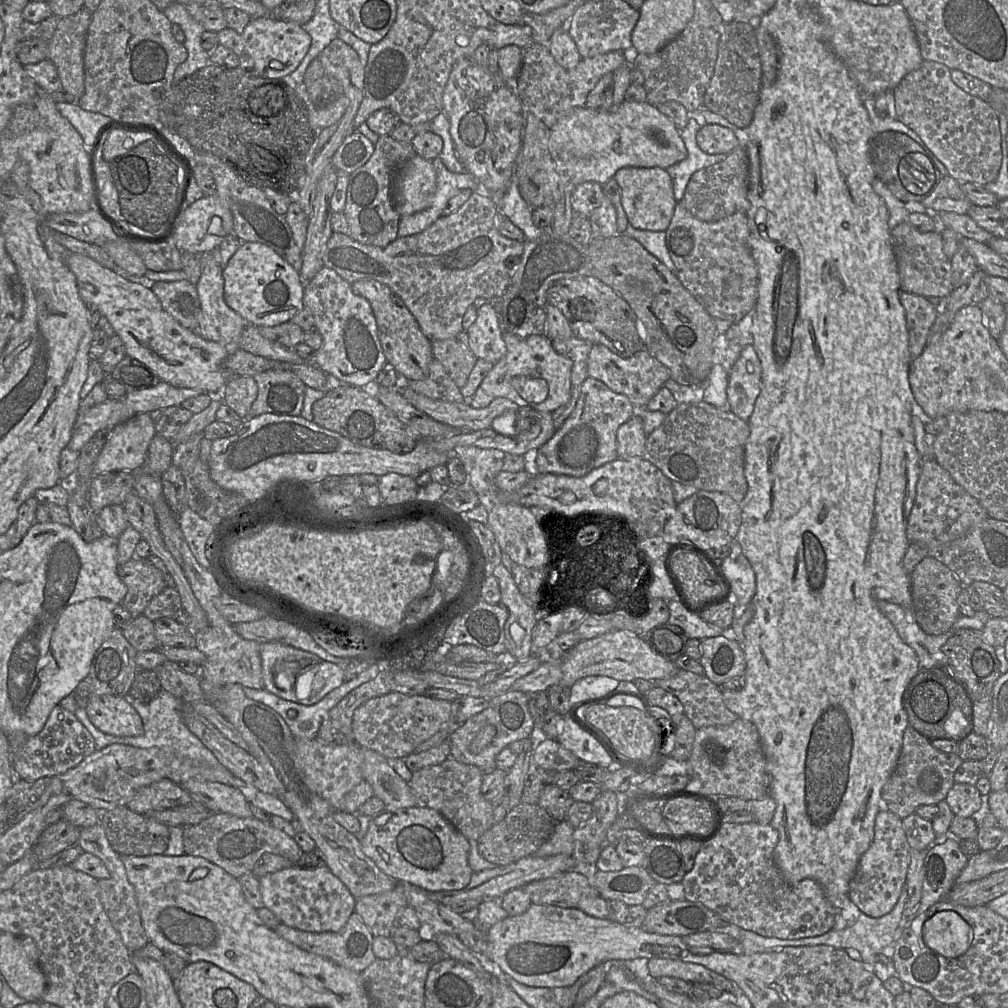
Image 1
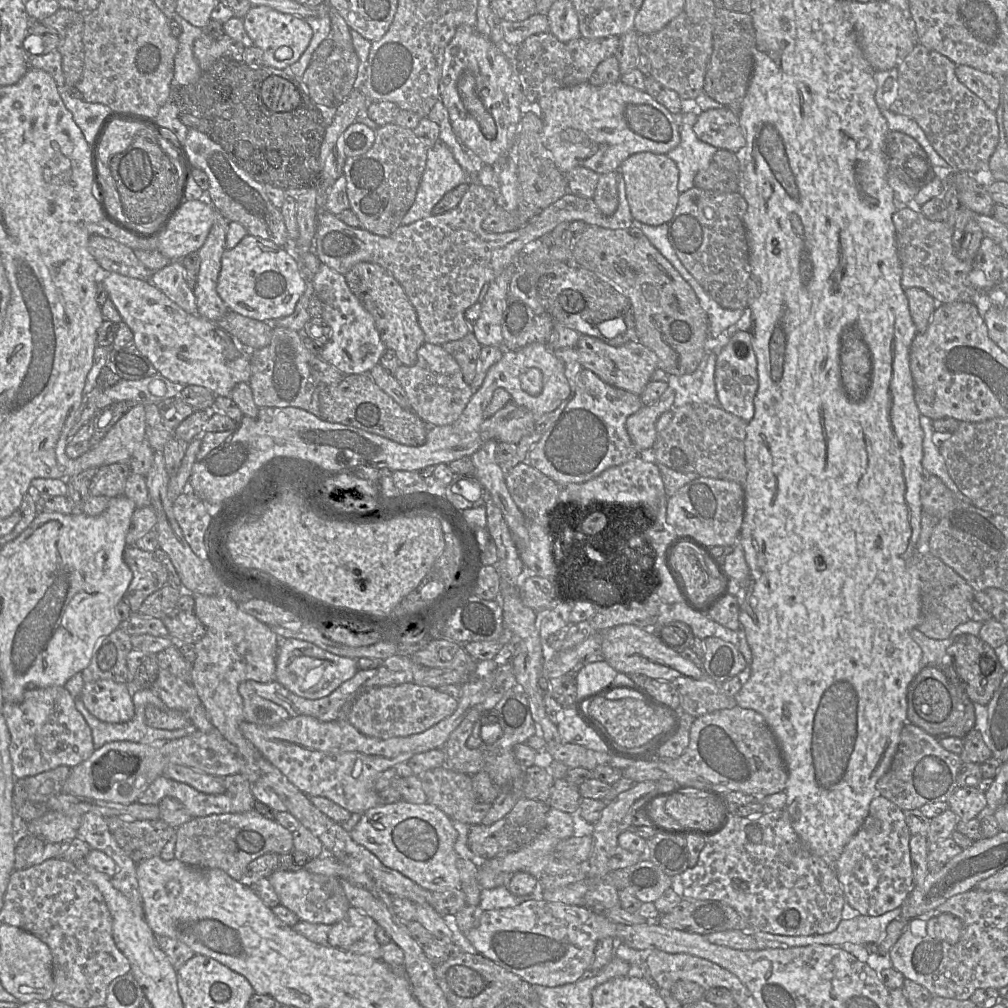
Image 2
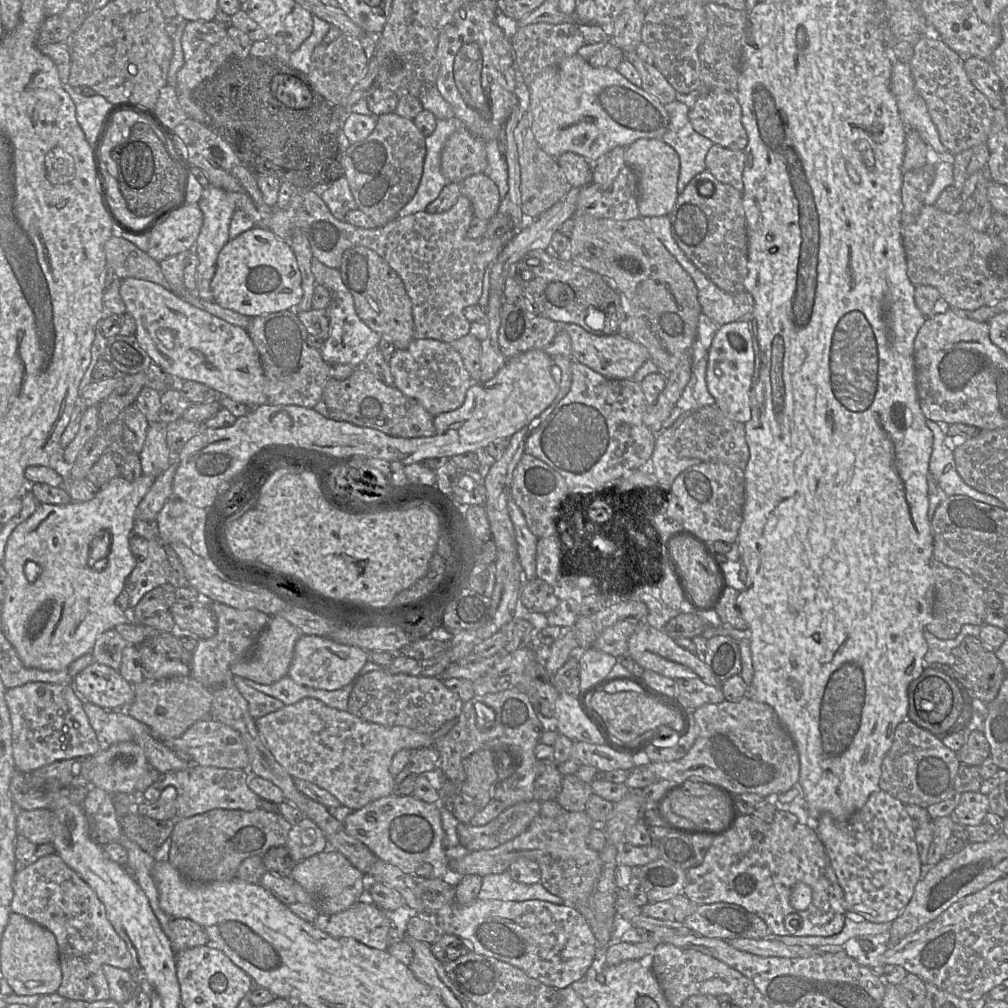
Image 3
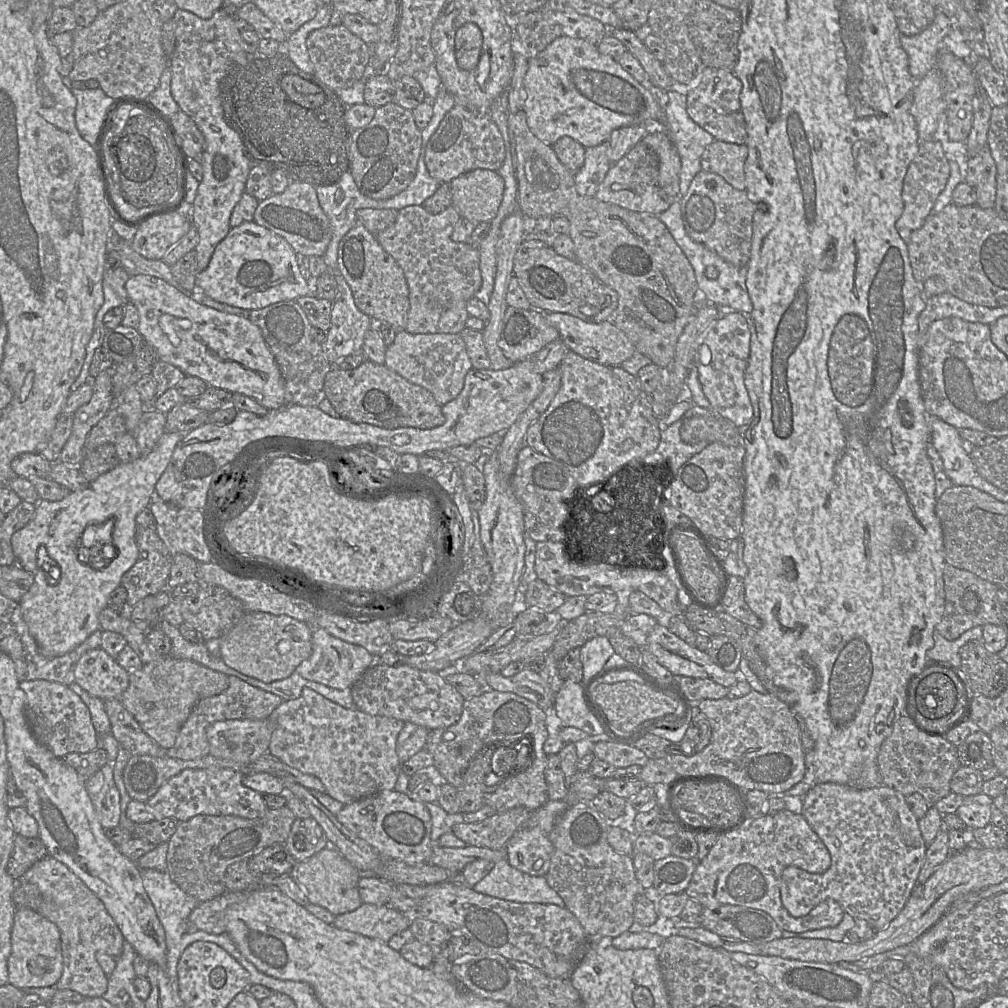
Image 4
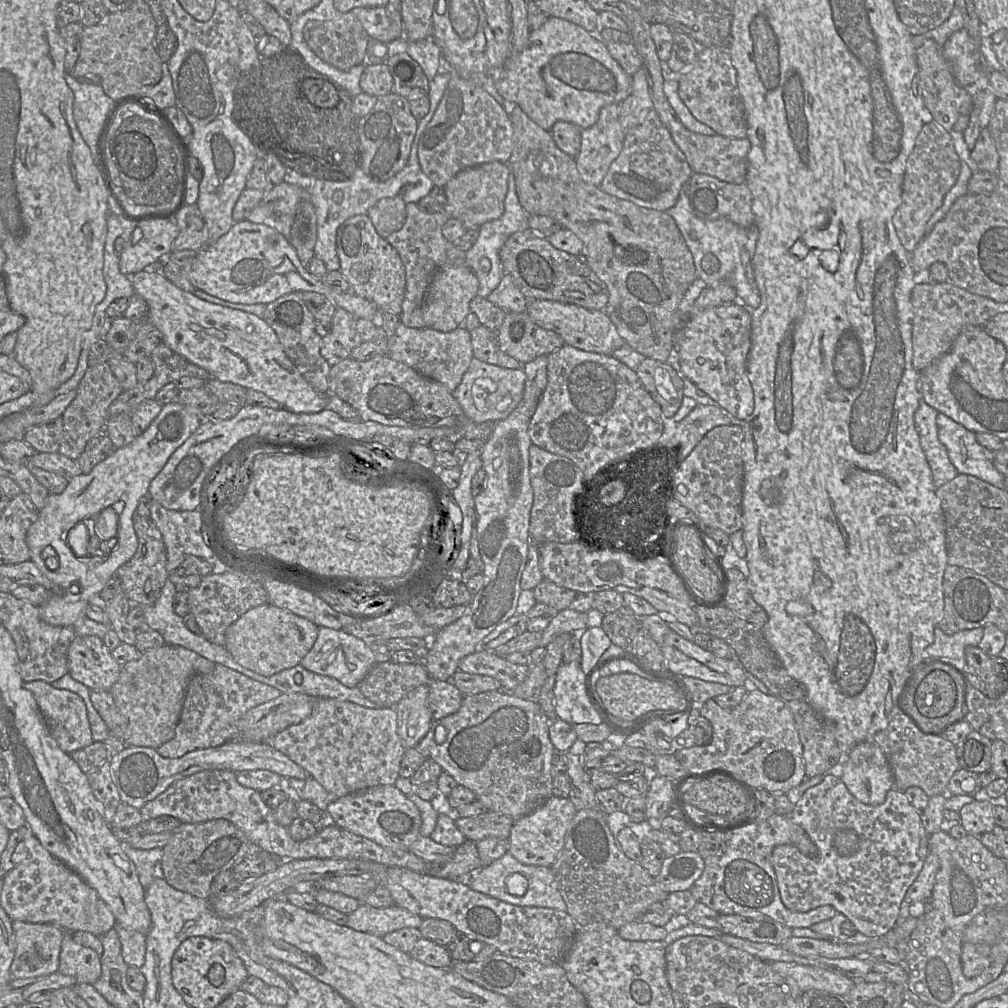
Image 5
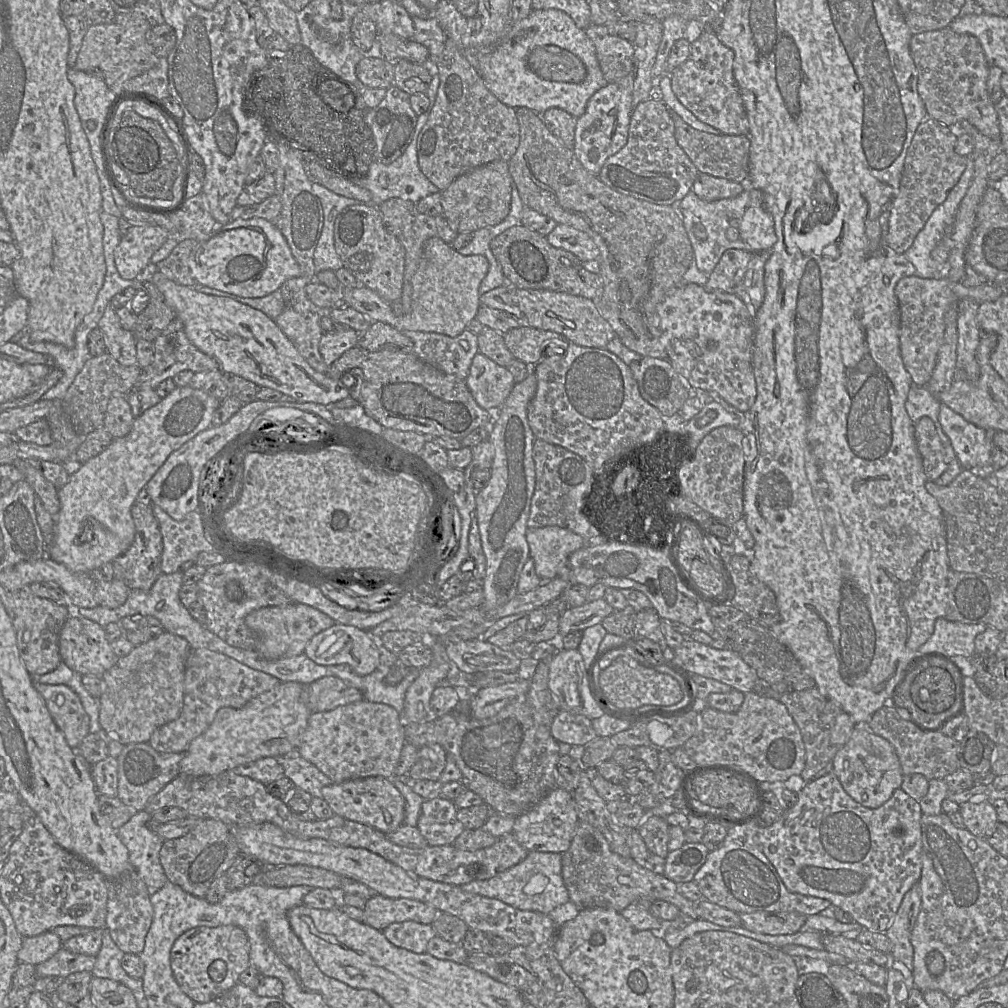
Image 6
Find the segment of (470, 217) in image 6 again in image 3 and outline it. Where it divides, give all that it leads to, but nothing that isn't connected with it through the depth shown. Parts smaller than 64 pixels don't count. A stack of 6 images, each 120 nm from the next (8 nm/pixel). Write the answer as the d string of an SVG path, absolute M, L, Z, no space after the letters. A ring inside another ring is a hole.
M480 173L467 177L460 186L461 194L472 204L474 217L490 220L498 213L502 199L497 185L487 175Z

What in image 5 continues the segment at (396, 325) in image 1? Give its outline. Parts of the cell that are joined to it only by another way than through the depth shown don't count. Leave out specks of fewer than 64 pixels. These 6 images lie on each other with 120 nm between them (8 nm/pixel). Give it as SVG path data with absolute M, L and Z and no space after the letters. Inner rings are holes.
M367 214L352 216L339 226L336 251L340 271L353 292L374 303L380 311L400 316L406 290L405 268L398 252L376 232Z

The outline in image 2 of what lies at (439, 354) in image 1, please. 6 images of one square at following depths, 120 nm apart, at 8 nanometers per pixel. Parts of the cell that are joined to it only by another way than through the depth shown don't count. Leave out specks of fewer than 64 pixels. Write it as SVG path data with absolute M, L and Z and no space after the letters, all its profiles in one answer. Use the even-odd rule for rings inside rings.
M470 331L459 340L442 344L443 349L448 352L460 366L464 381L471 385L476 375L477 361L482 349L474 333Z

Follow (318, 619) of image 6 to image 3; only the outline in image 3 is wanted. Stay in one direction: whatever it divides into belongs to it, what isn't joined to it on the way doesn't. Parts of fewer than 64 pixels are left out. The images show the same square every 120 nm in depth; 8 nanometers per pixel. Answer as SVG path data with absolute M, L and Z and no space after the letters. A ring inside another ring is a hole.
M270 616L267 627L259 635L250 655L231 666L233 675L259 684L269 685L288 675L294 656L294 647L300 638L299 630L281 616Z

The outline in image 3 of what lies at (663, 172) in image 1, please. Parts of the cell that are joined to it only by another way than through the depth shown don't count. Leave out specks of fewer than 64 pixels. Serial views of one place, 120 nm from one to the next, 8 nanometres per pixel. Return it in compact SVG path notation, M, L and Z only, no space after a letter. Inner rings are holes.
M642 138L625 151L625 163L635 172L638 180L638 208L641 217L668 215L678 198L677 183L680 160L677 152L662 139Z

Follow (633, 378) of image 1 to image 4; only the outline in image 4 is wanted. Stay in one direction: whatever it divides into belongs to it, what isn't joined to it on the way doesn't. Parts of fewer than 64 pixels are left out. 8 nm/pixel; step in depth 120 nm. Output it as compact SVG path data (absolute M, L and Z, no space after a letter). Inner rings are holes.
M544 312L547 322L556 328L560 338L569 350L606 366L620 366L624 361L633 356L636 349L623 331L617 328L611 321L600 323L587 322L566 313Z

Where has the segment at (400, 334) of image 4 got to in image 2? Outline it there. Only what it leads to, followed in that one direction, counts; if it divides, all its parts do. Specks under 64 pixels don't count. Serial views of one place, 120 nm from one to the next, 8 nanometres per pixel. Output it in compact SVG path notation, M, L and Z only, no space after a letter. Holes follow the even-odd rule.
M425 342L417 350L415 365L400 364L394 376L405 390L412 411L427 425L452 424L462 415L474 394L471 386L464 381L460 366L442 345Z

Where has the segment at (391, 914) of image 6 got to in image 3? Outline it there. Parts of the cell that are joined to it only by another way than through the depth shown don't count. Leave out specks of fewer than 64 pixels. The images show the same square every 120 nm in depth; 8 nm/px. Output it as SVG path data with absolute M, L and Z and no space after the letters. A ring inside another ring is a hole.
M362 900L337 914L320 913L312 924L332 937L350 937L371 948L386 950L393 921L389 913Z

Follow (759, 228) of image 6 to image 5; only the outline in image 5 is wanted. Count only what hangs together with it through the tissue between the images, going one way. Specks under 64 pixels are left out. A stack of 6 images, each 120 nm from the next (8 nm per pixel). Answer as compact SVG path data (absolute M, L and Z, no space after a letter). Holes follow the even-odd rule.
M688 187L679 193L675 205L665 211L677 224L687 247L689 248L694 265L696 277L705 282L707 287L717 286L719 283L726 283L732 286L738 297L742 298L749 306L758 308L761 303L761 295L758 289L752 268L752 259L758 239L758 227L753 224L749 227L741 227L727 219L703 220L698 218L691 209ZM690 231L697 233L697 239L692 240ZM712 254L720 262L720 268L713 274L707 274L701 266L704 255Z

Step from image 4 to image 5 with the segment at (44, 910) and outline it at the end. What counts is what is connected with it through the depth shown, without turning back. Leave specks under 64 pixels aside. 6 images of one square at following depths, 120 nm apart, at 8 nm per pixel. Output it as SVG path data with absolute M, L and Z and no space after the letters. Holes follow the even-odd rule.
M65 932L58 971L74 977L77 983L93 985L101 975L100 956L93 949L75 942L71 932Z

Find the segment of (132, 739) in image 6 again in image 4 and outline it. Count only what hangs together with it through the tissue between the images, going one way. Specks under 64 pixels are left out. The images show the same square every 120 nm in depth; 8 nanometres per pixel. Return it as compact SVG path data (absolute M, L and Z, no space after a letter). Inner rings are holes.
M160 656L129 673L129 686L120 702L135 718L143 731L162 749L171 748L177 735L189 717L193 707L203 698L222 693L228 688L228 675L214 671L197 662Z

